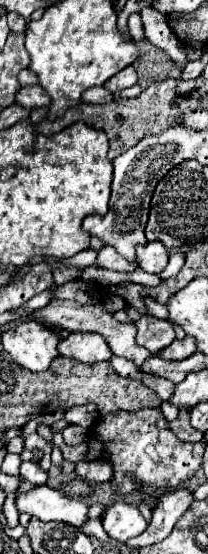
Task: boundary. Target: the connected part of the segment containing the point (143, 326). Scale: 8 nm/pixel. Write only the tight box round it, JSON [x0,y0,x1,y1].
[134,314,176,354]

